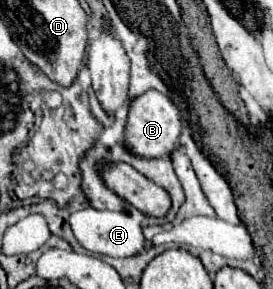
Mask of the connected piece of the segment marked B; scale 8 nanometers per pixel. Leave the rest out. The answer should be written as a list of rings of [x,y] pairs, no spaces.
[[[148,90],[142,96],[132,100],[130,112],[126,118],[124,136],[126,136],[126,142],[130,144],[130,150],[136,156],[160,158],[160,156],[170,154],[176,148],[176,140],[180,136],[180,130],[182,130],[182,124],[180,124],[178,108],[164,94],[160,94],[156,90]]]

